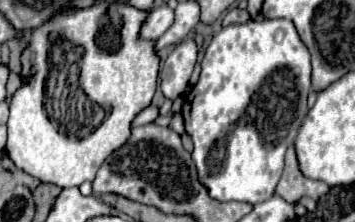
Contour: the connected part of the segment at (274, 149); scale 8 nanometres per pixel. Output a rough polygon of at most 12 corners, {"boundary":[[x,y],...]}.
{"boundary":[[289,19],[223,27],[185,99],[199,181],[273,197],[311,55]]}

